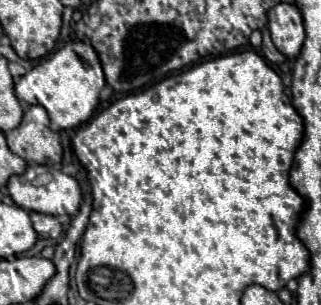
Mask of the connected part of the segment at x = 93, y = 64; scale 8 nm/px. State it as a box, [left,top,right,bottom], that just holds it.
[16,42,106,132]

